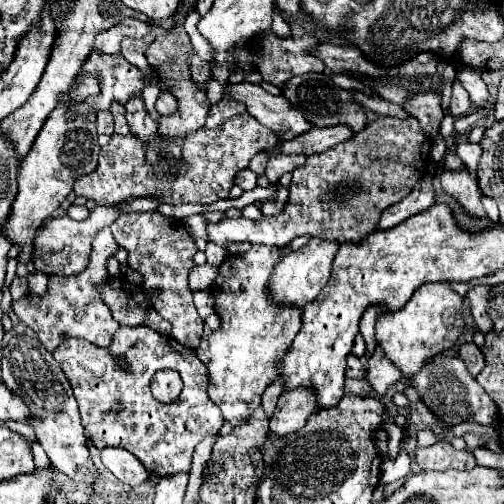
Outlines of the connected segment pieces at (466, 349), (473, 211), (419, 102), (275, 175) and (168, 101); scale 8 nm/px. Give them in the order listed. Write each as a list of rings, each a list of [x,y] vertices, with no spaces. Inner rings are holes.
[[[465,343],[459,347],[459,357],[467,363],[467,369],[471,369],[471,375],[479,375],[479,371],[483,369],[485,365],[485,359],[483,359],[483,353],[481,349],[475,345],[475,343]]]
[[[461,167],[459,171],[443,169],[439,181],[441,181],[443,189],[451,197],[455,197],[469,211],[469,215],[473,215],[473,217],[485,217],[477,179],[467,171],[467,167]]]
[[[415,93],[411,99],[407,99],[401,105],[411,117],[419,119],[423,131],[431,135],[431,139],[437,137],[439,133],[439,123],[443,119],[443,109],[441,109],[441,95],[427,95],[427,93]]]
[[[275,155],[269,159],[265,167],[265,175],[271,183],[275,183],[283,173],[291,173],[295,167],[303,163],[305,163],[305,155]]]
[[[163,91],[155,103],[155,109],[161,113],[161,115],[173,115],[177,111],[177,101],[173,99],[171,93]]]

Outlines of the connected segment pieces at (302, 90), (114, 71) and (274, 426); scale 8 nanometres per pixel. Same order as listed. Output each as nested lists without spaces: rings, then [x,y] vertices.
[[[305,73],[305,75],[297,75],[291,77],[285,85],[283,85],[283,95],[291,101],[291,105],[297,105],[299,109],[303,109],[303,113],[307,115],[307,119],[311,119],[311,123],[315,127],[331,127],[331,125],[339,125],[339,123],[347,123],[355,133],[361,131],[365,127],[365,111],[363,107],[353,99],[353,95],[345,89],[341,89],[339,85],[335,85],[329,77],[319,75],[319,73]]]
[[[93,53],[83,69],[81,75],[93,73],[97,71],[101,77],[101,93],[97,97],[87,99],[83,105],[77,105],[73,111],[75,113],[97,113],[103,109],[109,109],[113,101],[119,101],[121,105],[125,105],[131,95],[137,95],[143,91],[145,83],[143,83],[143,73],[133,67],[129,61],[125,61],[121,55],[101,55],[101,53]]]
[[[295,387],[287,389],[277,403],[275,413],[271,415],[269,431],[283,437],[287,433],[299,431],[307,417],[317,409],[317,395],[313,387]]]

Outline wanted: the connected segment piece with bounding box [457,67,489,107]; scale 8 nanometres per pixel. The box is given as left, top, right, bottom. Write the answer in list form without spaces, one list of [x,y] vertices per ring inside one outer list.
[[[461,67],[457,71],[457,81],[465,87],[465,91],[469,93],[471,97],[471,103],[473,105],[483,105],[487,99],[489,99],[489,91],[487,91],[487,85],[483,83],[481,75],[473,69],[467,69],[467,67]]]

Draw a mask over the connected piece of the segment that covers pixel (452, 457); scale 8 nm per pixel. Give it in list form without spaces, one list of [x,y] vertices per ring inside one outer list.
[[[439,441],[427,449],[413,451],[415,461],[421,469],[471,469],[475,467],[475,457],[467,451],[457,451],[449,443]]]

